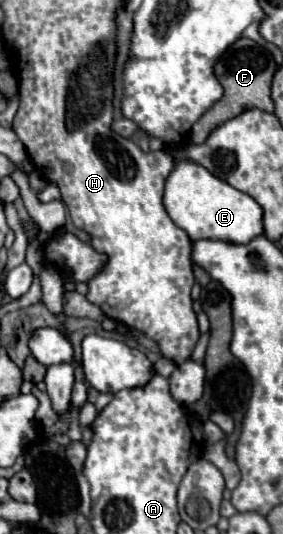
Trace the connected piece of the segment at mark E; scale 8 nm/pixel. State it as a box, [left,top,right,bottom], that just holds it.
[163,146,263,244]

